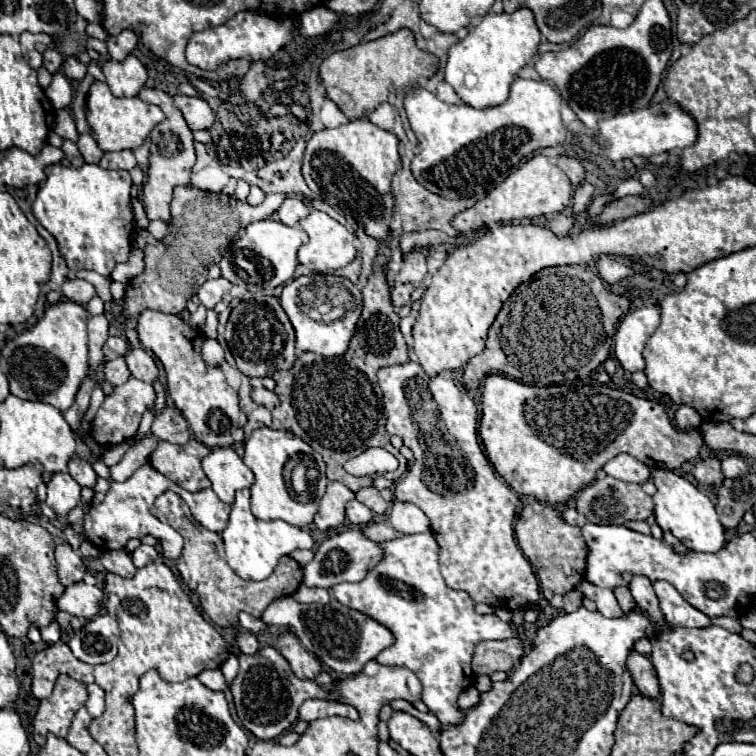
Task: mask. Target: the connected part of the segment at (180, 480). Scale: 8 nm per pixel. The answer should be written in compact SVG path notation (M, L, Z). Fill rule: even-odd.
M191 439L187 445L159 441L149 455L149 463L179 487L195 493L211 485L201 469L201 459L209 455L209 451L211 449L203 447L203 443L199 443L197 439Z

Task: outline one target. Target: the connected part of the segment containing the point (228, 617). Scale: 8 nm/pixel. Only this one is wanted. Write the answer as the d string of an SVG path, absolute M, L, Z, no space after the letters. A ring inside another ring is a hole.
M167 491L167 493L159 495L151 507L151 513L159 521L169 523L175 531L179 531L183 535L185 547L183 547L181 557L177 559L177 569L179 569L183 581L187 583L187 587L199 595L199 603L201 603L201 609L205 611L205 615L219 627L237 627L239 611L247 611L249 615L259 619L273 599L279 599L283 595L293 595L295 589L303 581L303 569L291 557L283 557L279 561L279 565L275 567L275 571L271 573L271 577L267 577L265 581L255 583L255 581L245 581L239 575L235 575L235 571L225 561L221 535L207 531L199 523L187 519L189 517L187 507L177 493Z

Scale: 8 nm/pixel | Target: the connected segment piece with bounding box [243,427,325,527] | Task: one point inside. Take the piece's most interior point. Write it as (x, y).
(266, 451)

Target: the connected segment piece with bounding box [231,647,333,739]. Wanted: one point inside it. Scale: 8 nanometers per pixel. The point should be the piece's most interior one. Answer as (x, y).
(267, 695)

